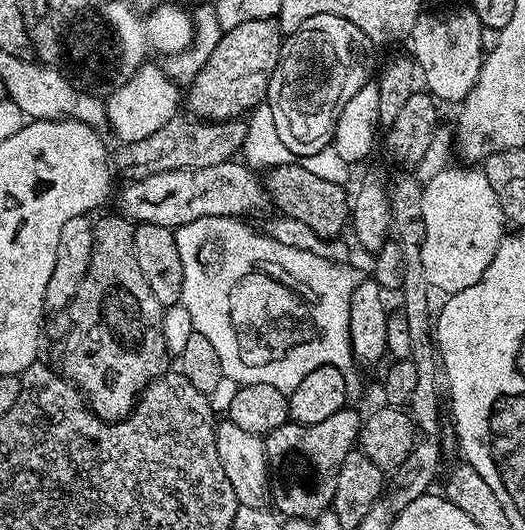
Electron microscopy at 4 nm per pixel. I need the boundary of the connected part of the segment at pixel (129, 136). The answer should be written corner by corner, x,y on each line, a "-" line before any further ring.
147,61
141,65
119,89
106,100
106,120
113,127
120,142
134,143
149,137
151,133
176,116
181,103
178,84
172,81
162,66

